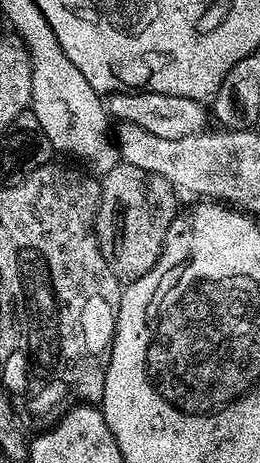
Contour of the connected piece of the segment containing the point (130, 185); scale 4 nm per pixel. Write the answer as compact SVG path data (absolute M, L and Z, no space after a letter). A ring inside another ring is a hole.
M119 163L100 178L101 202L97 208L97 242L107 267L122 283L138 281L155 267L167 239L167 227L177 218L178 190L163 175Z

